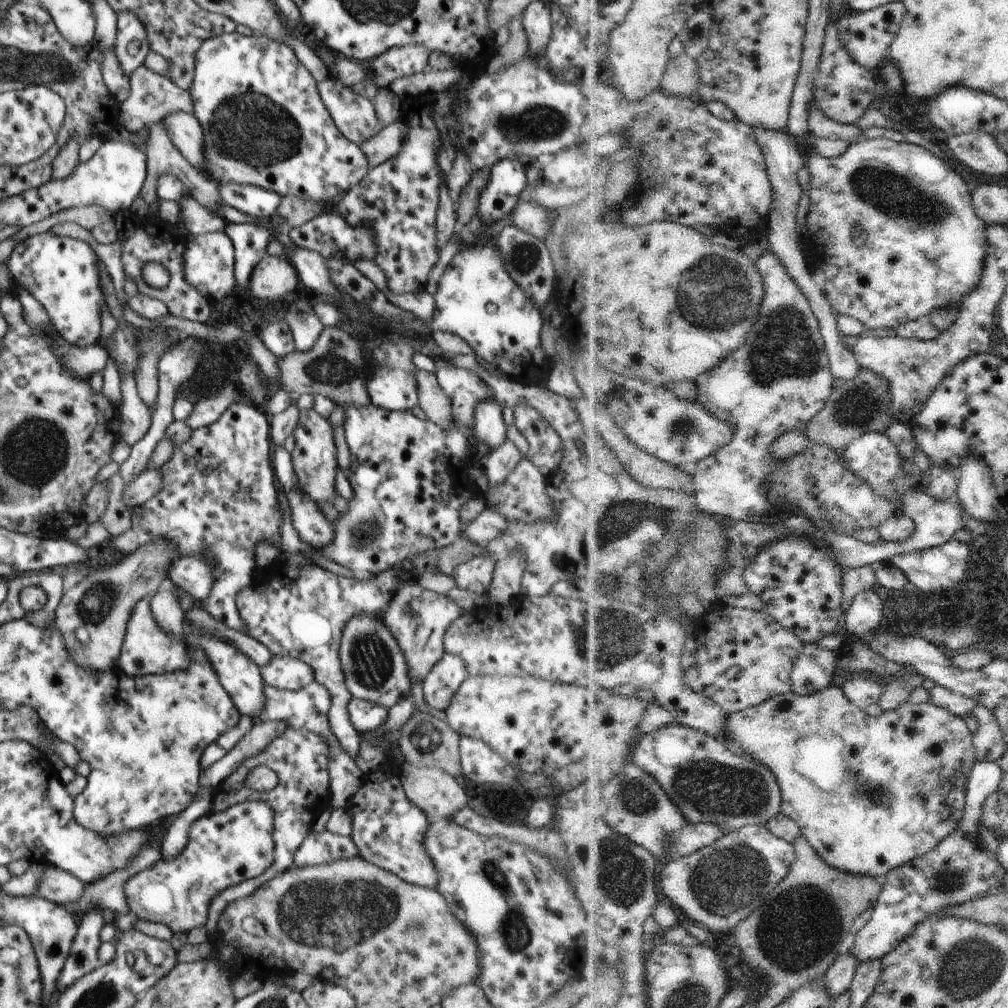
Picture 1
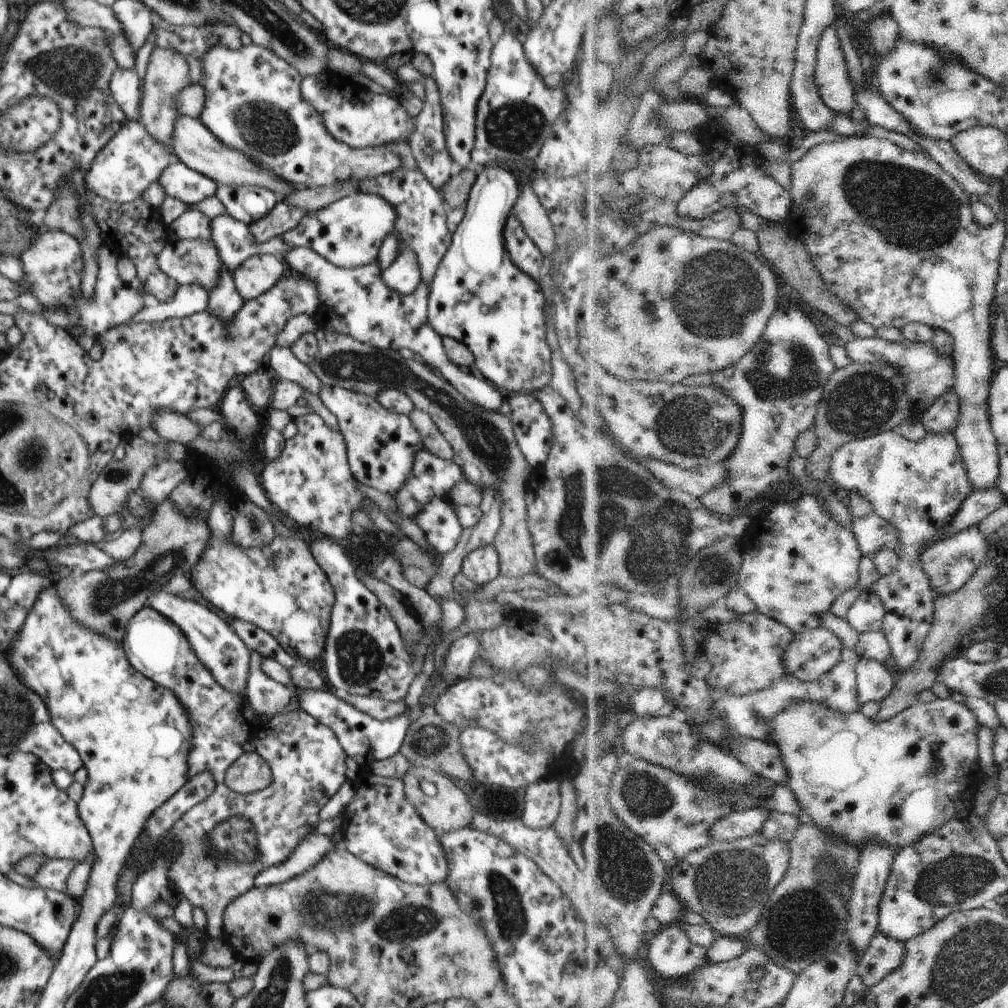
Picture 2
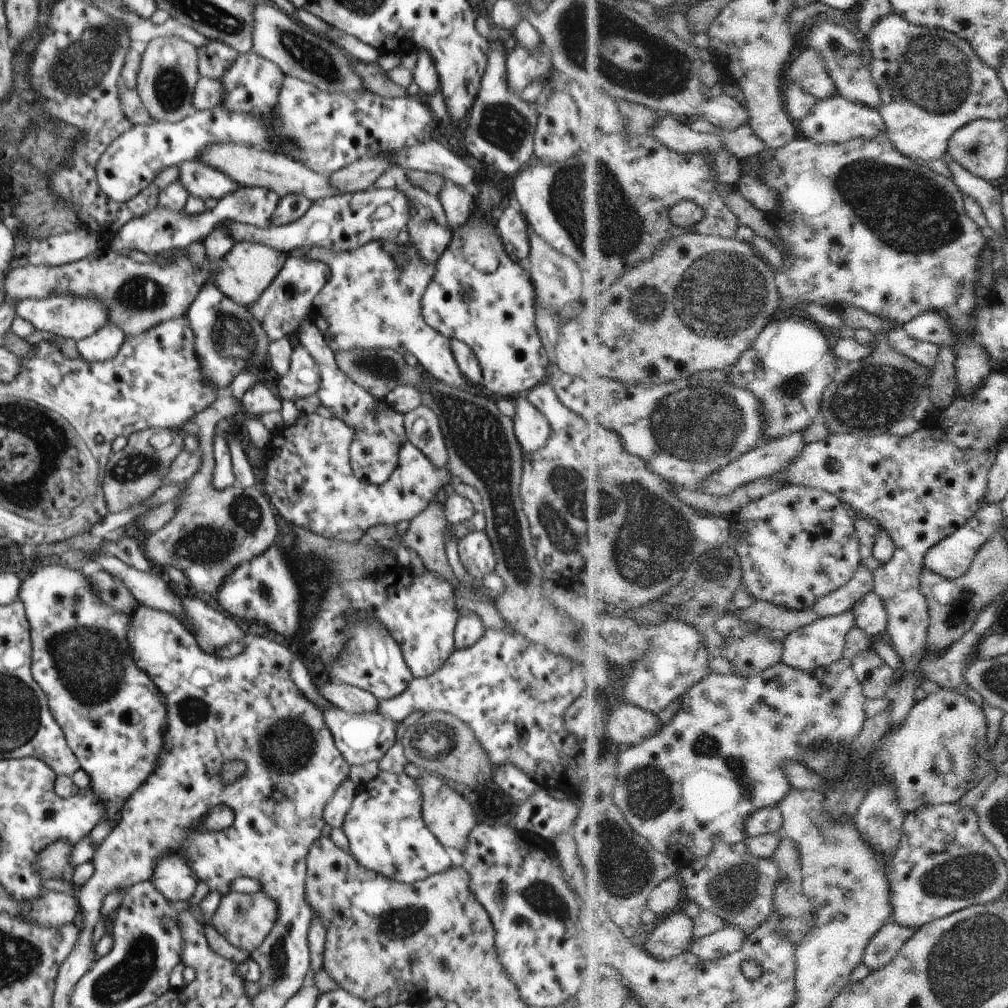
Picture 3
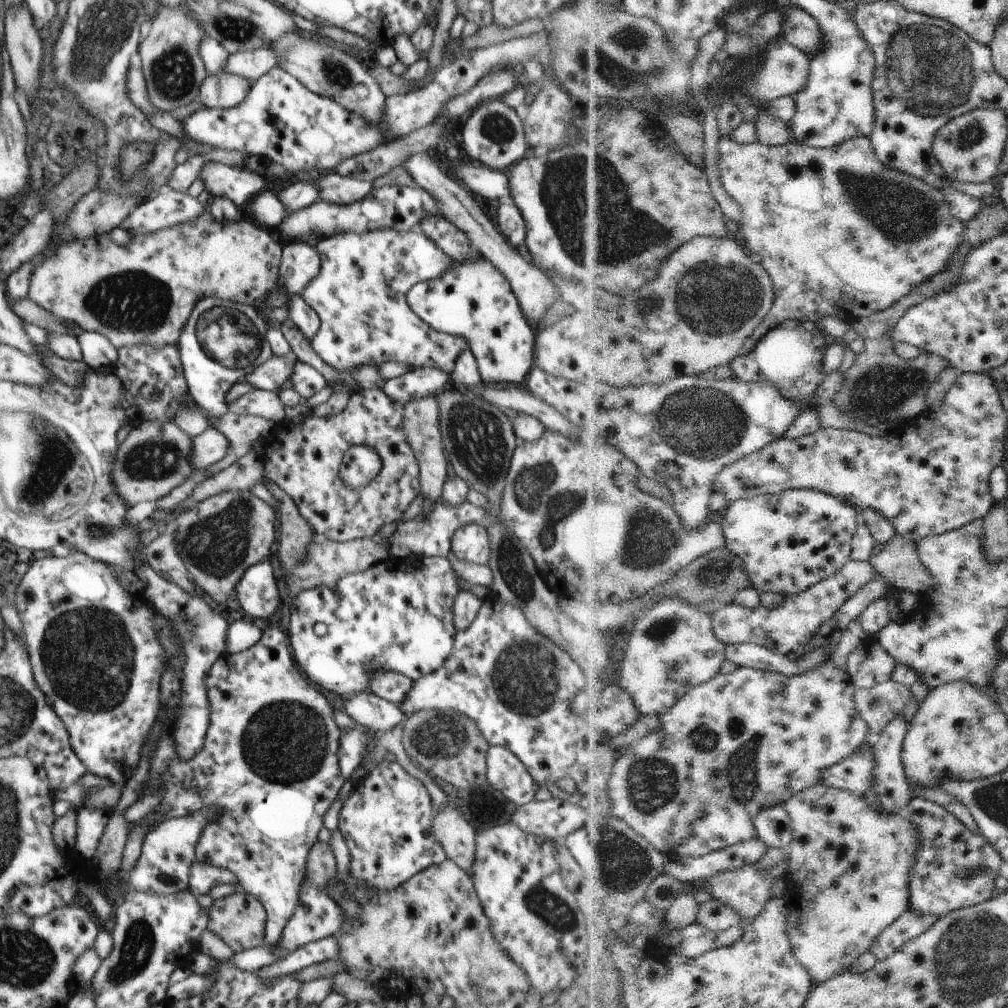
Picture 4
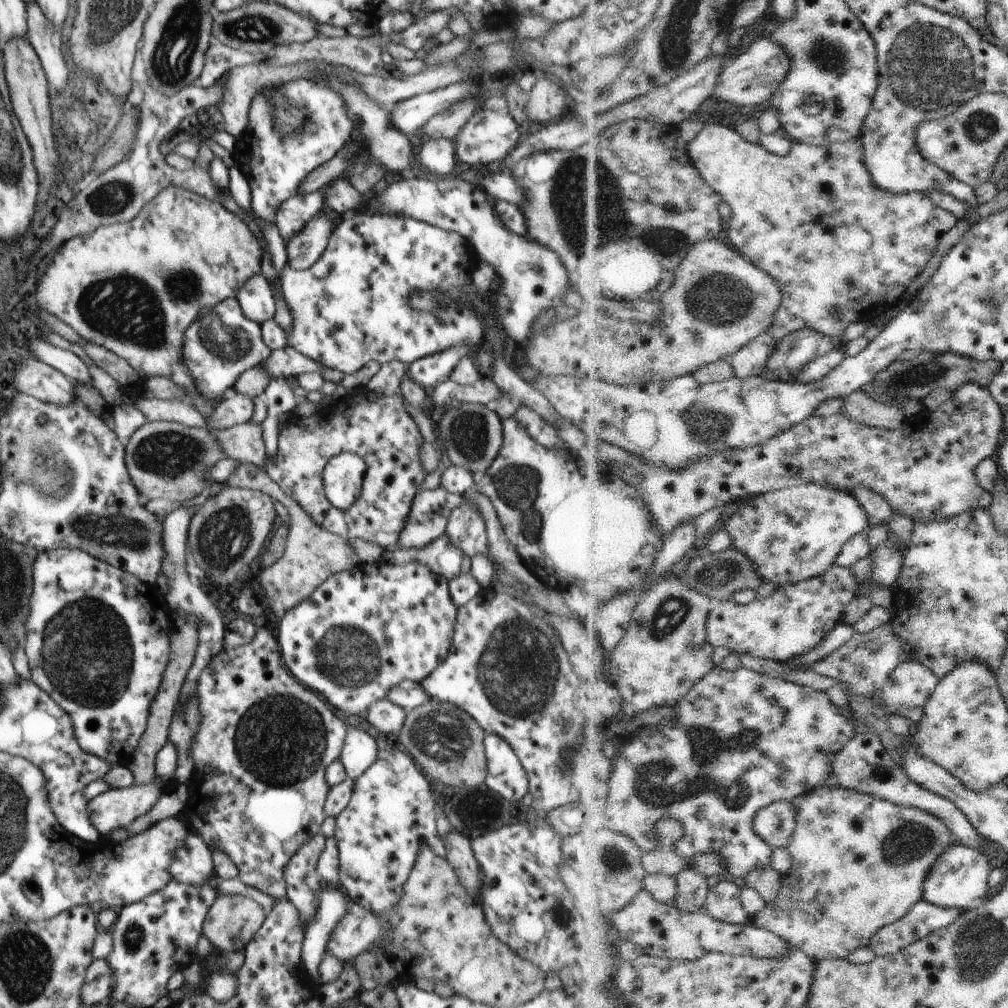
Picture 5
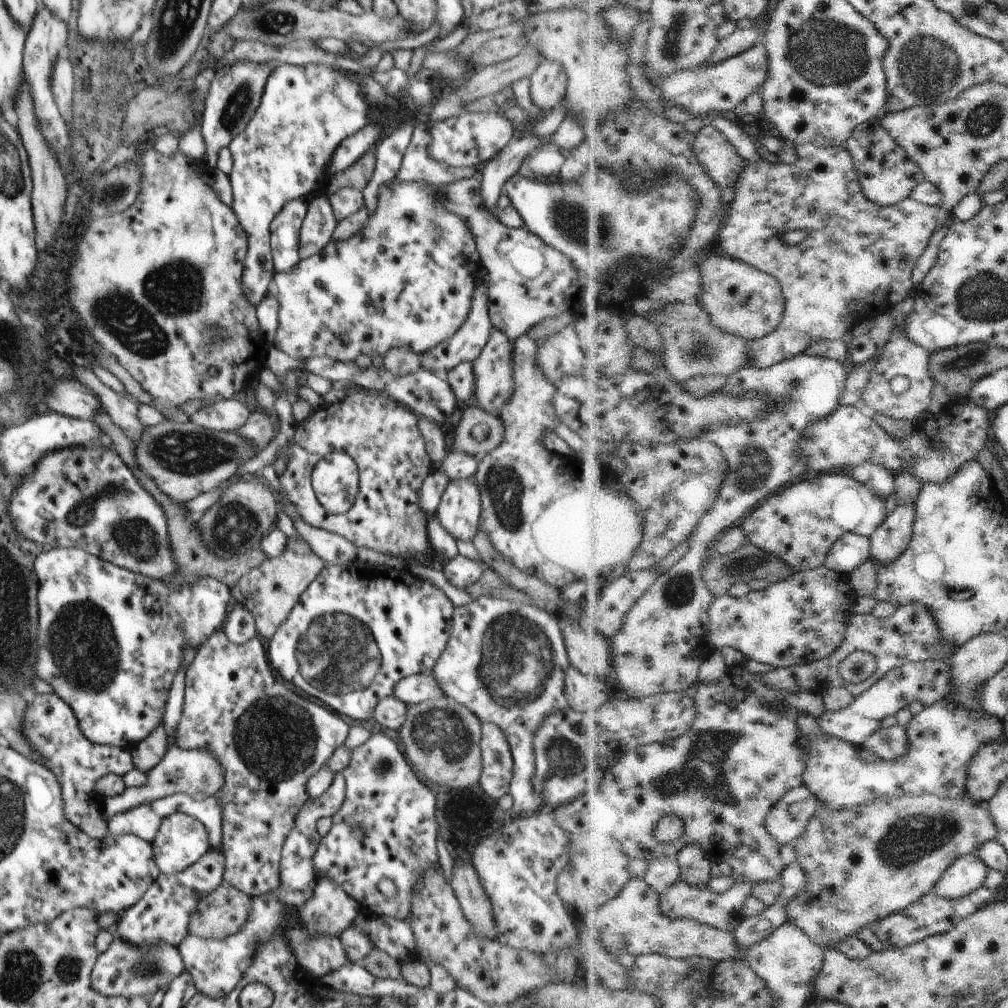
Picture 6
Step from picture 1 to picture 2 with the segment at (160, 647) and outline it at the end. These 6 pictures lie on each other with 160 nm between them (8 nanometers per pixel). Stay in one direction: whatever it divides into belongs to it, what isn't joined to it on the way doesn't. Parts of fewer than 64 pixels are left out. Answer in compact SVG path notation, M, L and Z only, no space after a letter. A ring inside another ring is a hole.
M152 606L142 608L129 620L121 645L131 666L141 675L159 684L160 687L170 688L170 692L174 692L181 702L183 710L189 714L189 719L193 724L193 745L187 760L189 780L201 772L210 771L216 781L214 792L206 800L183 814L182 818L176 821L167 838L157 845L150 855L147 855L145 870L153 867L153 862L158 857L166 857L171 864L167 874L171 886L181 897L186 897L194 907L201 908L206 913L206 935L221 939L225 908L235 898L249 891L262 871L283 863L302 840L316 832L317 824L321 821L320 809L338 792L342 784L348 782L345 763L347 754L338 742L334 731L306 711L297 709L291 713L277 714L273 717L259 715L252 710L245 694L236 695L224 690L196 656L178 625ZM250 751L258 753L270 765L273 781L268 788L258 793L245 795L233 791L225 783L225 774L237 758ZM237 816L248 817L257 828L258 856L251 863L222 859L209 848L209 832L219 822Z

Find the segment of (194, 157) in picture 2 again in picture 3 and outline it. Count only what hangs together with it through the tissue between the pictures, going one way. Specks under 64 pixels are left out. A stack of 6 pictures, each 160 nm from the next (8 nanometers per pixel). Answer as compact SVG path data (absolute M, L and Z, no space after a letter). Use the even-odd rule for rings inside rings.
M212 144L206 146L196 161L210 164L212 168L218 168L226 176L230 176L234 182L242 184L242 187L263 187L273 191L279 198L287 195L300 194L306 196L310 201L322 200L330 196L338 196L341 191L332 184L328 176L307 170L302 164L292 160L290 157L268 150L256 149L246 144Z

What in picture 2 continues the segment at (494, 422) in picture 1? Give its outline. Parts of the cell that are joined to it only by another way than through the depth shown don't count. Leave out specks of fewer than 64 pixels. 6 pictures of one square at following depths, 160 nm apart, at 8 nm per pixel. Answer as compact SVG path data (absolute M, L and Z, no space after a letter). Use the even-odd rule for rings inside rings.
M308 247L287 250L282 259L287 270L296 270L300 276L316 286L319 305L314 320L318 326L334 328L336 332L351 336L377 349L398 351L400 348L408 348L420 354L434 372L441 372L444 380L454 386L462 398L480 408L499 412L504 402L502 391L488 380L478 379L470 371L455 365L445 353L443 337L434 332L428 324L429 284L423 282L423 286L418 287L414 294L402 296L391 291L390 287L383 283L382 271L377 263L353 269L337 267Z

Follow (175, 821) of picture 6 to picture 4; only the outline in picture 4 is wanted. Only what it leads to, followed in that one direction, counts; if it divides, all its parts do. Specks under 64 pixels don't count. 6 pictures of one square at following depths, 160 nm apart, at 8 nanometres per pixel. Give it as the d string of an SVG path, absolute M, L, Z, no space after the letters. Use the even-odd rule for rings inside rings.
M194 860L188 878L189 892L198 899L200 896L208 895L216 884L238 885L238 878L224 868L216 868L212 864Z

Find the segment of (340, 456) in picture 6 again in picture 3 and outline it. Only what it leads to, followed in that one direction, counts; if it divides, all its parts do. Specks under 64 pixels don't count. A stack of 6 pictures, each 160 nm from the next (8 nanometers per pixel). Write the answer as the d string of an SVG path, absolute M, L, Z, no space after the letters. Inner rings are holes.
M310 319L302 320L295 334L298 334L299 343L306 348L318 366L321 380L316 396L321 406L328 408L335 418L340 418L354 428L354 440L349 449L349 460L354 476L370 485L384 484L394 472L394 468L398 466L398 448L407 442L404 415L390 409L387 405L380 406L378 399L358 386L356 382L352 382L338 368L334 352L326 344L318 326Z

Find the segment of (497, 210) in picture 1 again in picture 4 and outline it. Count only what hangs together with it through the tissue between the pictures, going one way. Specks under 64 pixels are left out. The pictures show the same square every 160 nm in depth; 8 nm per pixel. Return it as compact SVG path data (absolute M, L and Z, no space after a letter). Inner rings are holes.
M481 255L472 262L454 262L454 266L442 272L438 278L416 284L406 292L406 302L412 312L433 330L451 336L462 336L468 342L483 383L520 386L527 378L530 368L534 367L534 332L525 321L506 276L502 276L502 272L498 272L490 260Z

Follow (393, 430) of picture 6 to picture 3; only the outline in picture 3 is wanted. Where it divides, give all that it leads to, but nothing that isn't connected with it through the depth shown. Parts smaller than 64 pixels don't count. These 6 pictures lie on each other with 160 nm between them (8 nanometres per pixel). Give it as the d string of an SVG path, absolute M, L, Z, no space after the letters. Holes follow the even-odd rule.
M301 413L296 424L271 432L271 439L263 450L266 479L263 493L276 510L288 521L300 528L308 528L314 534L333 539L339 546L361 540L370 527L378 524L397 525L415 518L435 498L440 489L450 487L455 480L448 468L434 468L434 464L410 442L398 448L398 466L390 478L380 485L363 483L354 476L349 460L349 449L354 440L354 428L340 418L323 418L317 413Z

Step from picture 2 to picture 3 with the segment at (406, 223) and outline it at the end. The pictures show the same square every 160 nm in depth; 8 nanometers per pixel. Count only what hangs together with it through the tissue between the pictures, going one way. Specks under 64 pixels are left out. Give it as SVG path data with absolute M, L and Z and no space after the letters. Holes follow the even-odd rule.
M412 186L406 196L411 201L411 217L407 226L409 242L414 244L418 256L426 264L437 262L448 248L455 230L450 227L436 195Z

